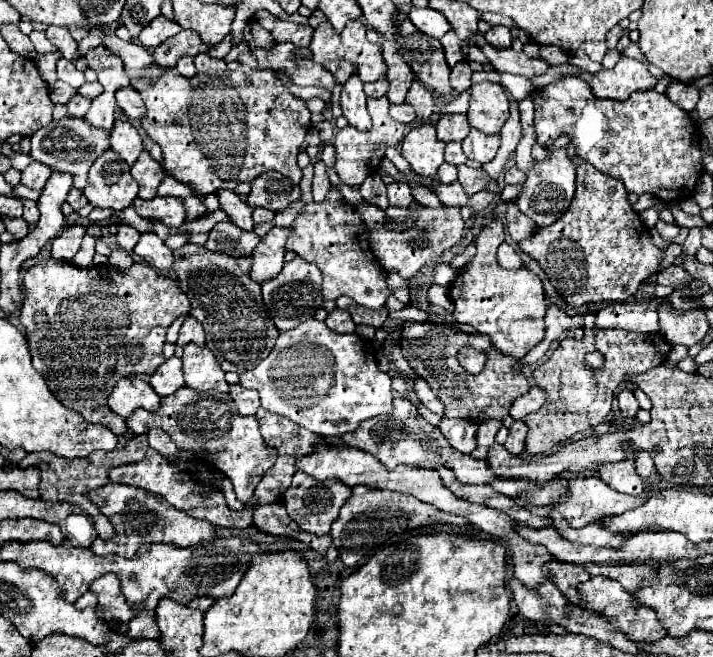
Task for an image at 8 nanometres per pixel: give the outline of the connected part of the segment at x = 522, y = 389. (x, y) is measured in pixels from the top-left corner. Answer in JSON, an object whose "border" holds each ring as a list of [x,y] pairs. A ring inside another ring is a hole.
{"border":[[[405,322],[401,326],[401,348],[403,356],[409,364],[419,372],[421,378],[427,380],[433,394],[445,404],[445,416],[449,418],[465,418],[465,420],[489,420],[497,418],[503,420],[509,414],[509,408],[515,398],[529,392],[529,382],[521,370],[515,370],[513,364],[517,360],[511,356],[497,352],[491,344],[481,346],[485,336],[469,336],[463,332],[455,332],[445,324],[437,322]],[[435,338],[435,340],[433,340]],[[465,346],[473,346],[483,350],[487,356],[487,364],[481,374],[469,374],[457,360],[459,350]]]}

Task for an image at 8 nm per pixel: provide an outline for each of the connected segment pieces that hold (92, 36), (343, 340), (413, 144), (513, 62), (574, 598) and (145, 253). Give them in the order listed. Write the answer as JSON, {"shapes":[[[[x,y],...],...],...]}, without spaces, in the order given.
{"shapes":[[[[96,30],[89,33],[81,42],[79,42],[79,52],[85,56],[89,50],[102,44],[103,32]]],[[[309,318],[287,332],[281,332],[271,354],[257,368],[243,372],[239,376],[239,384],[257,390],[265,410],[285,416],[311,432],[323,434],[325,438],[341,438],[347,432],[355,432],[363,420],[391,412],[393,408],[391,376],[379,370],[371,344],[357,334],[337,334],[315,318]]],[[[415,124],[403,140],[401,154],[419,176],[431,176],[437,180],[437,168],[443,164],[443,150],[445,142],[437,140],[435,126]]],[[[475,32],[467,38],[471,44],[475,44],[491,62],[491,66],[499,72],[509,72],[509,74],[519,74],[525,78],[537,76],[547,72],[549,64],[541,58],[529,58],[523,52],[515,52],[513,48],[495,48],[491,46],[483,34]]],[[[551,560],[547,564],[547,572],[551,580],[557,584],[557,588],[567,596],[571,604],[581,604],[581,594],[577,590],[577,585],[590,579],[590,575],[581,565],[570,564],[569,562],[559,562]]],[[[143,232],[137,246],[133,248],[133,254],[141,256],[147,264],[159,270],[171,270],[173,266],[173,252],[155,232]]]]}

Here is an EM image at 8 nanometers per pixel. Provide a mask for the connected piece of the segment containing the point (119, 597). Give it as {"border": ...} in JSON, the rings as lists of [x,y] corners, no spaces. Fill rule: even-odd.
{"border":[[[105,574],[105,576],[97,578],[89,586],[89,590],[97,594],[99,606],[103,606],[103,610],[105,610],[107,624],[113,626],[113,630],[119,632],[119,634],[127,632],[129,618],[136,616],[137,612],[143,608],[143,606],[127,606],[125,596],[123,596],[123,592],[119,588],[119,580],[113,574]]]}

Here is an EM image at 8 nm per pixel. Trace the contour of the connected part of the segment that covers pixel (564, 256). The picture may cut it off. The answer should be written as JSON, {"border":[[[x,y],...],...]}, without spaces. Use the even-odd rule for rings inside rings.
{"border":[[[589,162],[577,166],[577,190],[569,210],[555,224],[537,228],[531,238],[521,240],[517,246],[539,262],[571,308],[627,300],[643,280],[659,272],[665,254],[653,244],[647,226],[629,206],[621,180],[601,174]]]}

